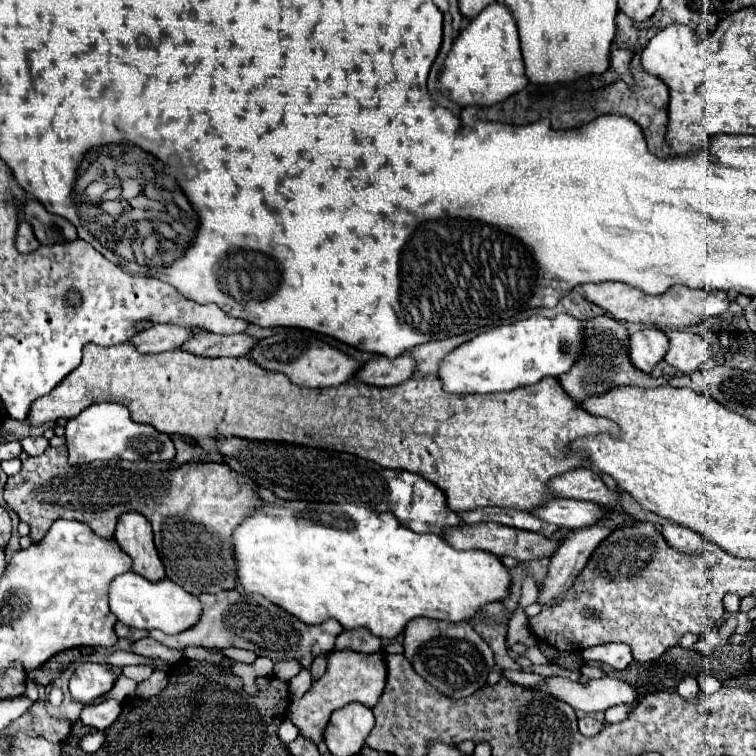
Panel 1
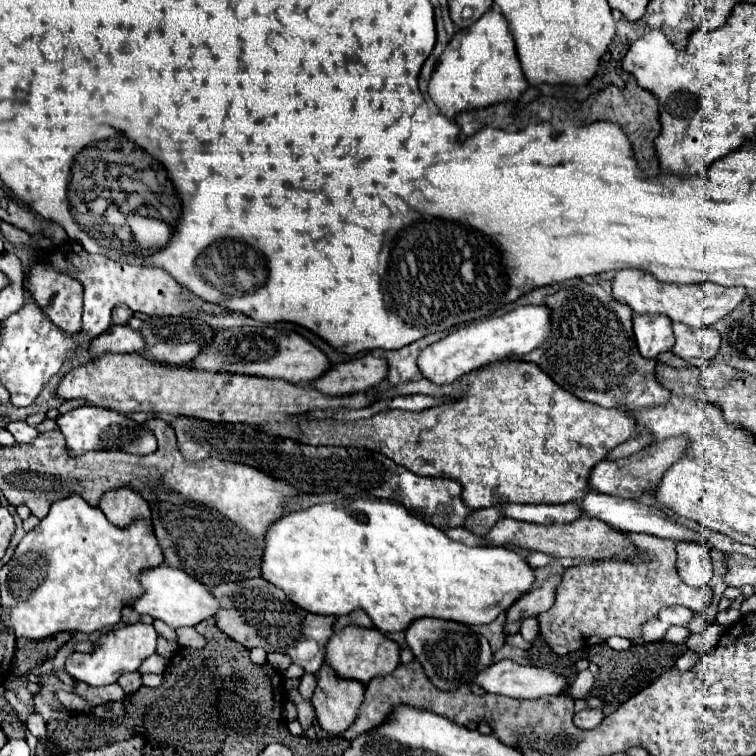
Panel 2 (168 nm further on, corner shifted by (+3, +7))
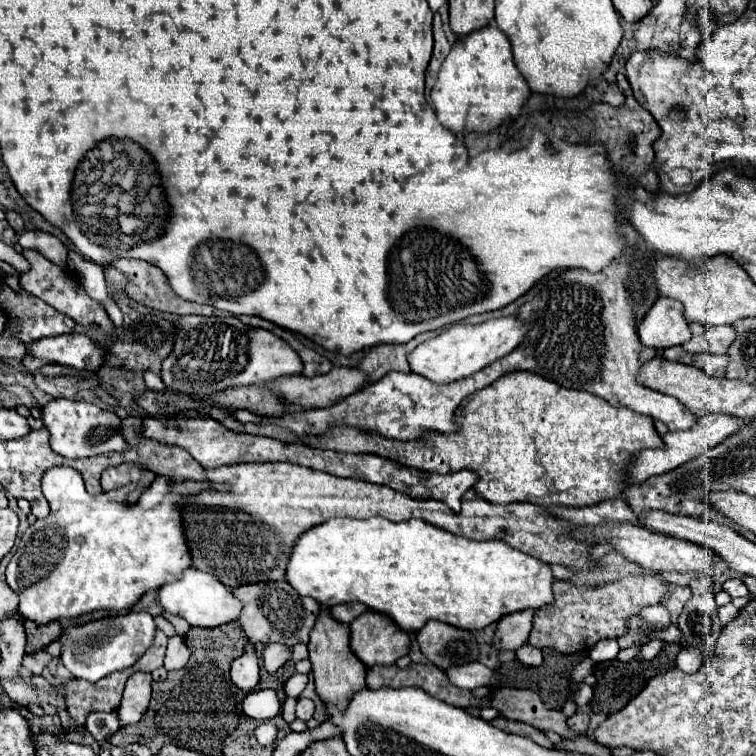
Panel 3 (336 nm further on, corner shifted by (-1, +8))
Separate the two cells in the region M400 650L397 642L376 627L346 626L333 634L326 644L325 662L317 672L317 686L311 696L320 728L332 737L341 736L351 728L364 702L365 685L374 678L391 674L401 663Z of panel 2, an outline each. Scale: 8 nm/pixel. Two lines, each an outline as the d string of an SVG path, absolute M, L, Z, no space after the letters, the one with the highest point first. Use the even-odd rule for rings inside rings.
M346 626L344 630L336 632L328 639L325 647L326 665L338 678L356 680L362 685L368 685L368 682L377 677L388 676L401 663L401 648L394 640L380 632L376 627L372 629Z
M326 665L321 666L317 675L317 686L311 696L316 720L328 735L341 736L356 722L364 702L365 685L338 678Z

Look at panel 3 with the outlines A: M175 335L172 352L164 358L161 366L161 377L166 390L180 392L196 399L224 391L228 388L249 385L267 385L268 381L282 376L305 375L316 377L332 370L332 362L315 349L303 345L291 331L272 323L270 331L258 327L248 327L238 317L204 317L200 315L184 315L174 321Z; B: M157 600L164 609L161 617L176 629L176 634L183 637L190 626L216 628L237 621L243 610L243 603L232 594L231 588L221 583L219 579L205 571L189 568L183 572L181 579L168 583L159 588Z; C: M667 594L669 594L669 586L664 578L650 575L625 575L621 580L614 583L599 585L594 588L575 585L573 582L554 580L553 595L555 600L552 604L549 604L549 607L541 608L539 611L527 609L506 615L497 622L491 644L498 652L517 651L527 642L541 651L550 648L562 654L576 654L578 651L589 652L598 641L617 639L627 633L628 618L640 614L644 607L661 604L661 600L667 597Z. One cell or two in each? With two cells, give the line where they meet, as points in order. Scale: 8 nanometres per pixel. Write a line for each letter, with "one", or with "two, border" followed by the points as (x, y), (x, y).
A: two, border (270, 331), (285, 340), (297, 353), (302, 364), (301, 373)
B: two, border (164, 611), (172, 615), (177, 614), (189, 626)
C: two, border (535, 611), (527, 638), (528, 641)

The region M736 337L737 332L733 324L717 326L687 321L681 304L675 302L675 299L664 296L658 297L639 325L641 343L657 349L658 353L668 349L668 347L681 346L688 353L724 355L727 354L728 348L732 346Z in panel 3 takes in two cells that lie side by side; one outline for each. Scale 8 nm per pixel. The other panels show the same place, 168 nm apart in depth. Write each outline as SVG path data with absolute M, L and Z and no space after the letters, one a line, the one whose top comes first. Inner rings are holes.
M659 296L639 325L639 339L643 345L661 353L668 347L681 346L692 338L689 321L675 299Z
M689 322L689 327L692 338L681 345L688 353L724 355L737 337L733 324L717 326Z

